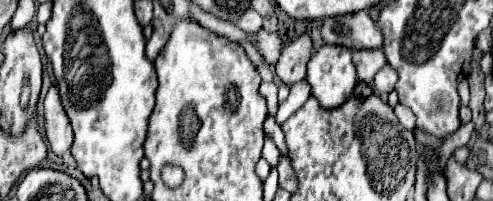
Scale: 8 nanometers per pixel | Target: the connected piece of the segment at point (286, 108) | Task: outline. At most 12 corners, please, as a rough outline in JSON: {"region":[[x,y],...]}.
{"region":[[300,81],[290,87],[290,97],[280,103],[278,123],[284,123],[310,97],[310,85]]}

